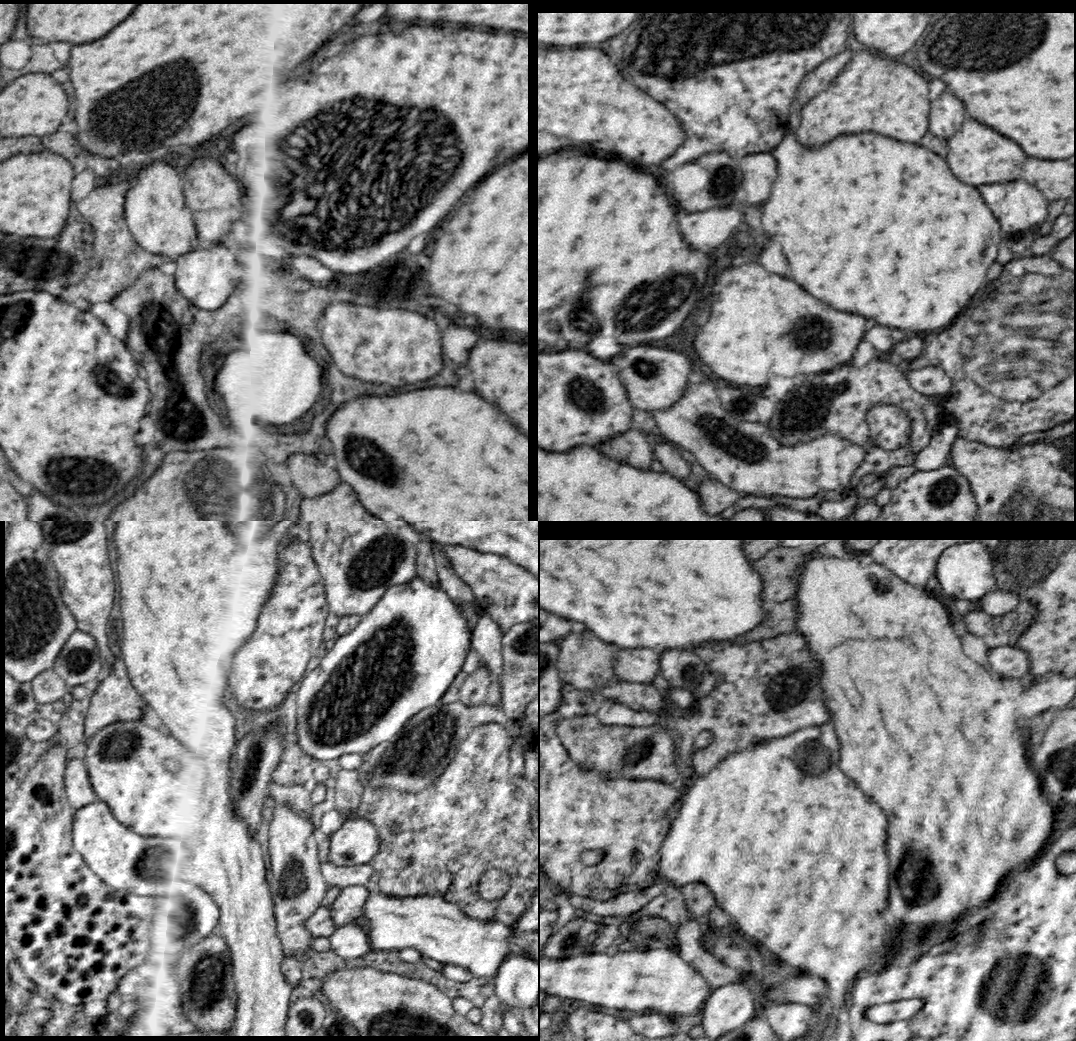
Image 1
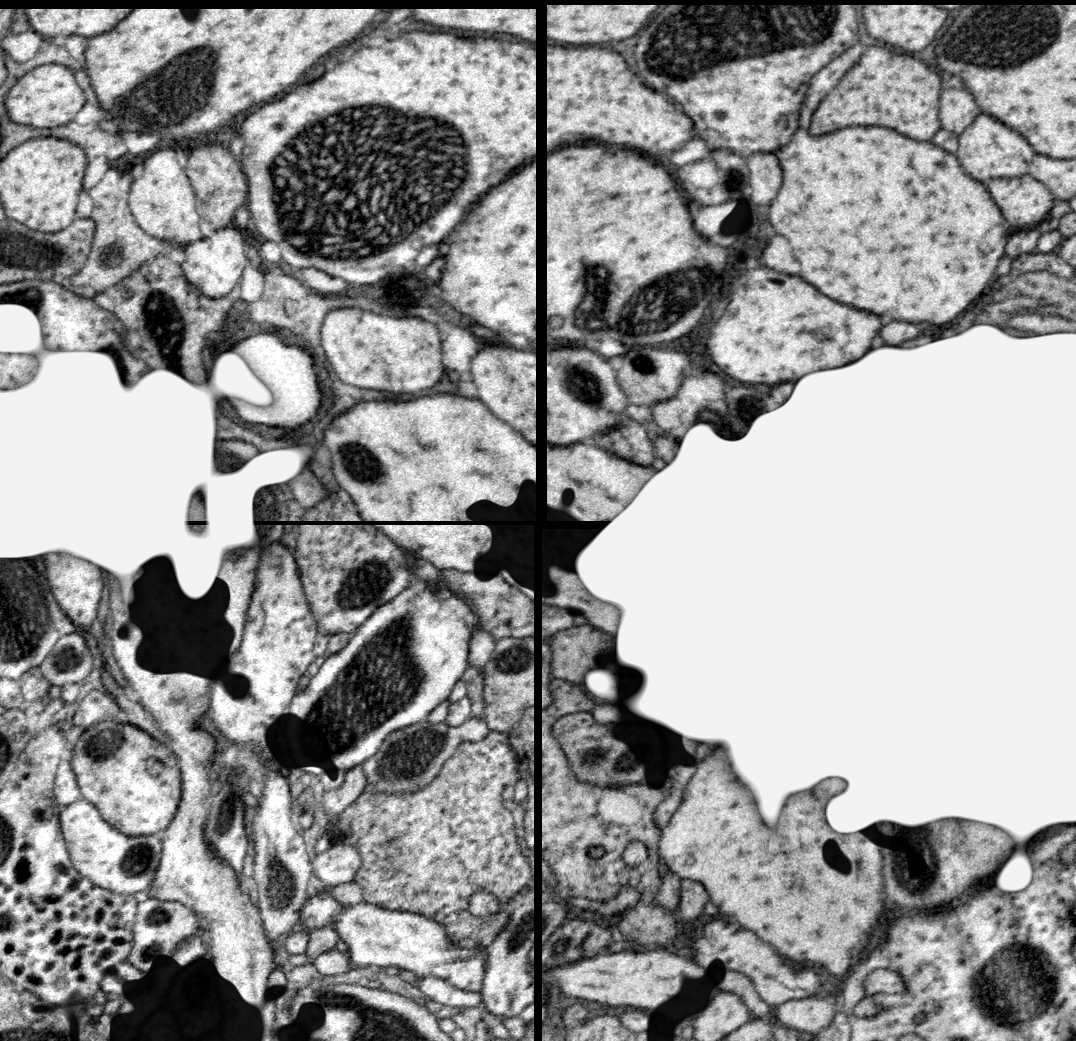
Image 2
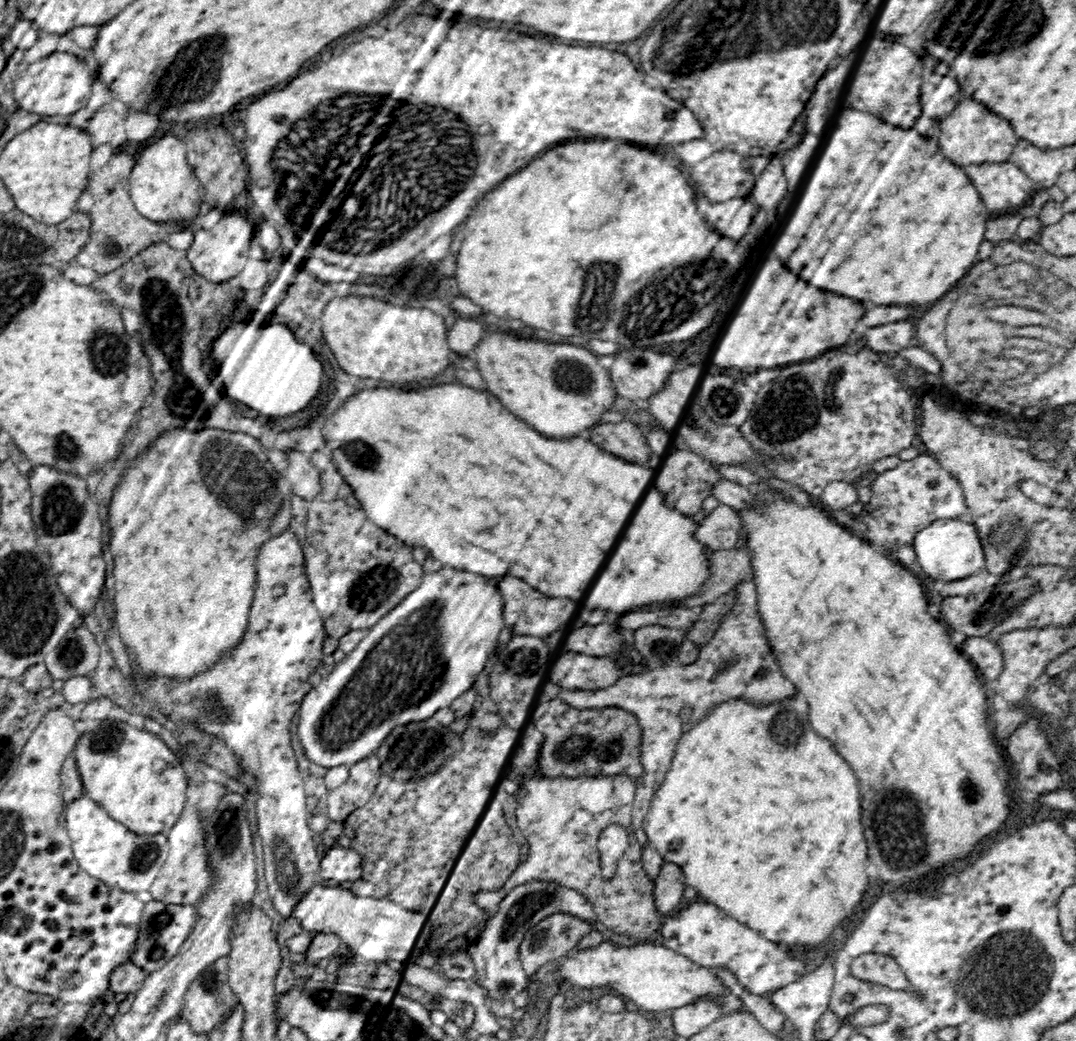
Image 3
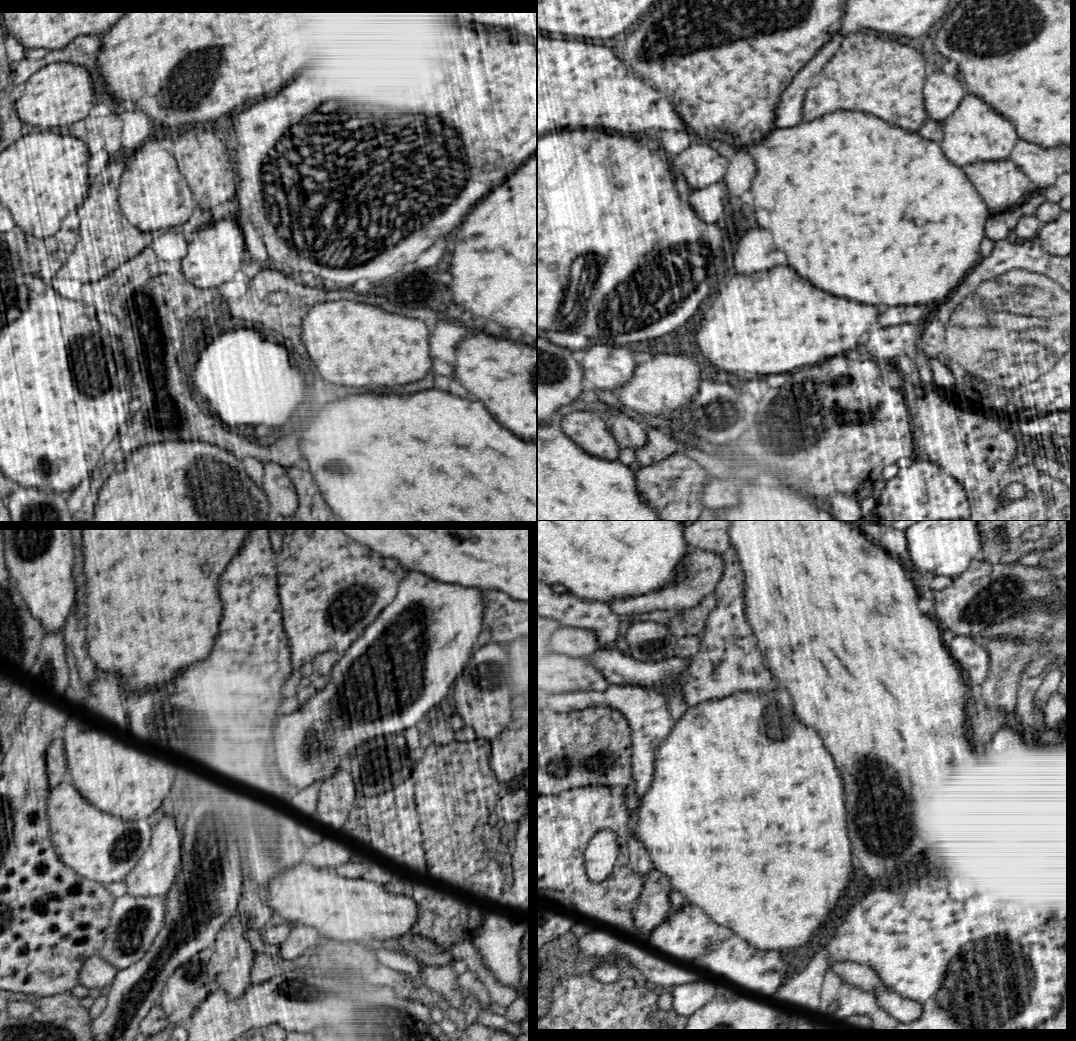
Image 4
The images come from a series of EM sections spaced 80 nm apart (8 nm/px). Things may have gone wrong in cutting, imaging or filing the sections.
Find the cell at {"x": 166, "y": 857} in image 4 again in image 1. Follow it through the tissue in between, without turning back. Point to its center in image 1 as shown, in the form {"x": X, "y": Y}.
{"x": 199, "y": 550}

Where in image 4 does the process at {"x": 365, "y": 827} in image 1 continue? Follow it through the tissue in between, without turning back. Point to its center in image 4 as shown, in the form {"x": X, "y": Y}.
{"x": 332, "y": 852}

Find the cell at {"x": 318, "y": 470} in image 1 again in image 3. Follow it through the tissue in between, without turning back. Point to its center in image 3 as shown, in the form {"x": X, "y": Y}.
{"x": 303, "y": 478}

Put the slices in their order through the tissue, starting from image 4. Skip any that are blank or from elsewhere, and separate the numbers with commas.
4, 3, 2, 1

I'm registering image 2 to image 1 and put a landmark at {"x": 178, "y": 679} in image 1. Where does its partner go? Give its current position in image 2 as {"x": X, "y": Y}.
{"x": 170, "y": 679}

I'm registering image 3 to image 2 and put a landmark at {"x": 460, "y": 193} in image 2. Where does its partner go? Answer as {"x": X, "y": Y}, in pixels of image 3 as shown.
{"x": 469, "y": 188}

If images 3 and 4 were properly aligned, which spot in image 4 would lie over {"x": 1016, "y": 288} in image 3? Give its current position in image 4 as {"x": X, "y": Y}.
{"x": 1019, "y": 293}

